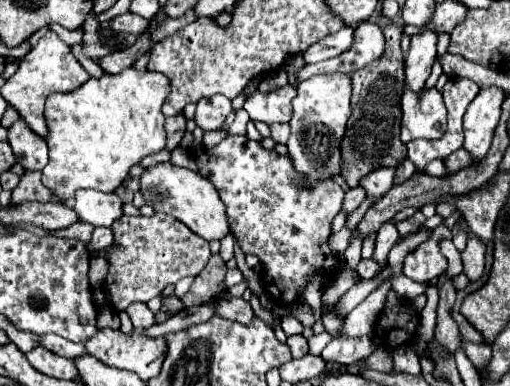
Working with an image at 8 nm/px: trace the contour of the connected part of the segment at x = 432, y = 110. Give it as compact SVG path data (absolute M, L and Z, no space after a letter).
M405 87L401 107L403 107L403 121L401 121L403 143L409 143L419 137L439 139L445 133L447 109L437 89L409 91L409 87Z

